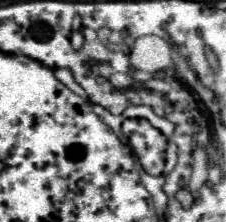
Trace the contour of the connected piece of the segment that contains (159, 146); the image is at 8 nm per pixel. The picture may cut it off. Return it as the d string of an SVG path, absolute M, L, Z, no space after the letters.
M127 118L123 120L123 134L129 140L129 148L133 150L139 164L149 174L163 174L165 166L165 148L167 138L143 118Z

